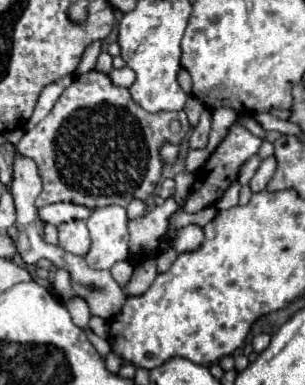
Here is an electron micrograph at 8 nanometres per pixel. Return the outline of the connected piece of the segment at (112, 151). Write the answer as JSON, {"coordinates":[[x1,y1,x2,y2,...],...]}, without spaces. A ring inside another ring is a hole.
{"coordinates":[[90,71,86,75,78,75,70,87,54,103,52,111,32,129,26,131,24,137,16,145,16,153,20,157,34,159,38,167,38,175,42,177,42,193,36,199,36,207,44,207,50,203,76,203,88,209,106,207,106,205,122,205,126,207,132,199,146,199,154,193,162,175,162,161,158,157,158,149,164,141,180,143,182,137,190,131,190,123,184,111,176,113,148,113,138,107,128,89,116,87,108,75,98,71],[178,119,182,129,178,133,170,131,170,121]]}

